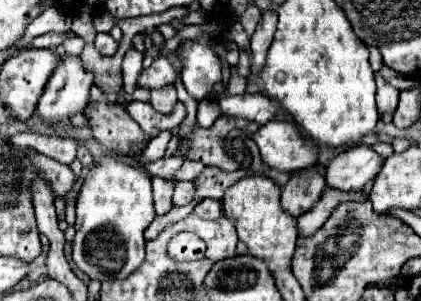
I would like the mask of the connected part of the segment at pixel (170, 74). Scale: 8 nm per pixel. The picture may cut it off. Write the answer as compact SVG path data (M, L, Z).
M158 57L154 59L154 63L144 69L140 73L140 79L136 81L136 87L142 87L142 89L160 89L164 85L170 85L176 81L176 71L172 67L172 63L166 59L166 57Z

